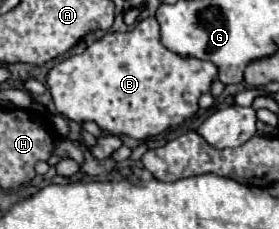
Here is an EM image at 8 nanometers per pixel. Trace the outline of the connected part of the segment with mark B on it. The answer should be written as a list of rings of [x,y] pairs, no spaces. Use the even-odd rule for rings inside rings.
[[[147,17],[127,33],[107,33],[95,41],[81,55],[73,55],[47,73],[47,87],[53,95],[53,103],[61,115],[71,121],[97,123],[107,135],[125,133],[135,139],[147,139],[159,135],[167,127],[179,125],[197,113],[197,101],[209,91],[211,81],[217,75],[217,67],[211,61],[199,61],[197,57],[179,57],[171,53],[159,41],[159,23],[155,17]]]

